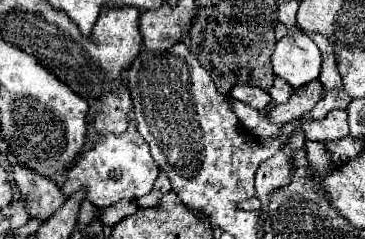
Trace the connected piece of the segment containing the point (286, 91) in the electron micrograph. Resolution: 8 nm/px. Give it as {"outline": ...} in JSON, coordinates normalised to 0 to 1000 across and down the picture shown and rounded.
{"outline":[[[753,318],[753,343],[748,343],[748,360],[737,368],[737,393],[742,393],[748,427],[753,427],[753,435],[786,427],[792,402],[797,402],[797,385],[803,385],[803,368],[792,368],[792,351],[786,351],[781,335],[770,335],[764,318]]]}

